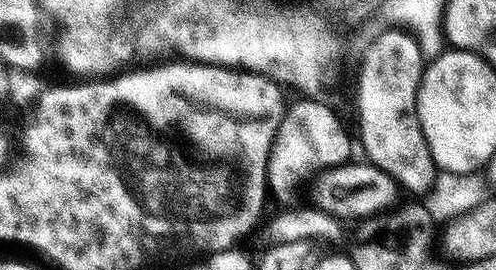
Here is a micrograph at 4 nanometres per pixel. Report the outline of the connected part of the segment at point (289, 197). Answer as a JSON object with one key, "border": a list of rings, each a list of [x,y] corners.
{"border":[[[298,99],[286,109],[286,115],[277,131],[277,137],[270,151],[266,167],[267,188],[275,201],[289,206],[296,197],[296,188],[304,177],[327,170],[331,166],[342,166],[350,158],[352,145],[345,127],[338,121],[333,111],[320,99]]]}

